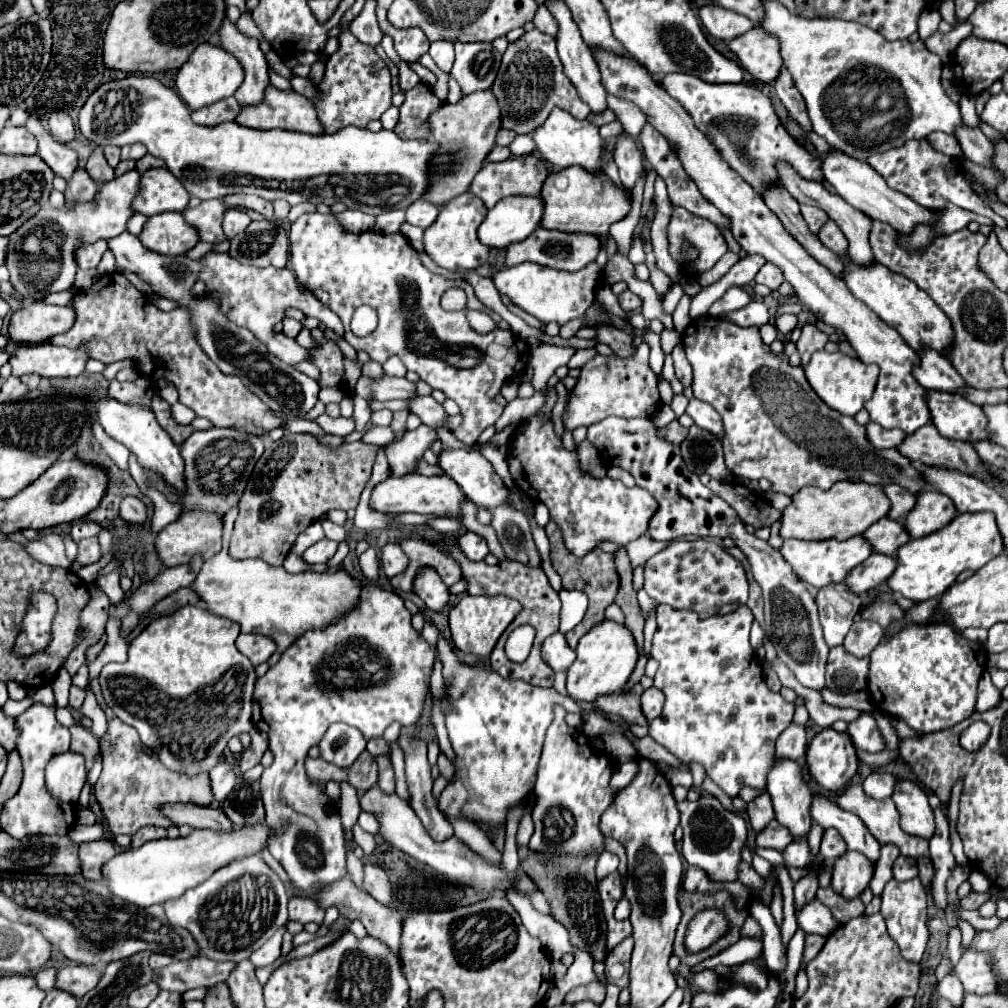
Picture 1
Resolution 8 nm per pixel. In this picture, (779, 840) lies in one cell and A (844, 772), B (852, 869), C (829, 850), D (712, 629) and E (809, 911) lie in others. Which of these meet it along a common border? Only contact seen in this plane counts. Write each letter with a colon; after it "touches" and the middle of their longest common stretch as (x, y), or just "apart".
A: apart
B: apart
C: apart
D: touches (784, 828)
E: apart

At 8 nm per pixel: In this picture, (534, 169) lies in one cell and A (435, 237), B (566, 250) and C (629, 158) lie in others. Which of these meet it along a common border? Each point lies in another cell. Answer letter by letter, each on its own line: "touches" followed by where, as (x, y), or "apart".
A: touches (480, 198)
B: apart
C: apart

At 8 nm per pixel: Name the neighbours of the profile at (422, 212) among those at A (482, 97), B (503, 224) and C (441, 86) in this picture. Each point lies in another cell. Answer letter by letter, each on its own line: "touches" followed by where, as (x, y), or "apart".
A: touches (432, 202)
B: apart
C: apart

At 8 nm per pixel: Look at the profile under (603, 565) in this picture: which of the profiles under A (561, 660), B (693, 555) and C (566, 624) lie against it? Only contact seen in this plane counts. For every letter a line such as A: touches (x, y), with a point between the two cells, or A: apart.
A: touches (567, 643)
B: apart
C: touches (586, 607)

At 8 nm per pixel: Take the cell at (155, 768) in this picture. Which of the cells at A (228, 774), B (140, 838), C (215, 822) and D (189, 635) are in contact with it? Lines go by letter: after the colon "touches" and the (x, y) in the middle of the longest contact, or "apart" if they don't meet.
A: touches (210, 787)
B: touches (149, 824)
C: touches (180, 802)
D: touches (141, 740)

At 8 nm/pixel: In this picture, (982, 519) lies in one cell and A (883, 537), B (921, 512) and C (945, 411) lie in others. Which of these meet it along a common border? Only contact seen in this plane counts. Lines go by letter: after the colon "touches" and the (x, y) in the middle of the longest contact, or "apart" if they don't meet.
A: touches (903, 545)
B: touches (937, 530)
C: apart

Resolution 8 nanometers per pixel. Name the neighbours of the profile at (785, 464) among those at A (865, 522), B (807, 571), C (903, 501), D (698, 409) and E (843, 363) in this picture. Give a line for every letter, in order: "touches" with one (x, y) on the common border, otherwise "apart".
A: touches (838, 481)
B: apart
C: touches (902, 486)
D: touches (713, 409)
E: touches (820, 397)

